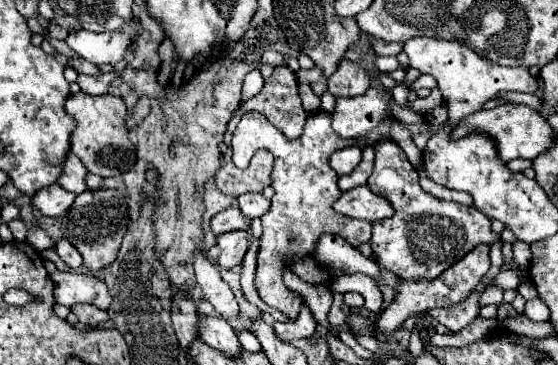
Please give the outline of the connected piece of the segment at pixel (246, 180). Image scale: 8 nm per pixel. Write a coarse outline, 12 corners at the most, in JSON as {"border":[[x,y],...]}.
{"border":[[255,153],[247,169],[231,159],[215,183],[233,197],[271,183],[273,155]]}

